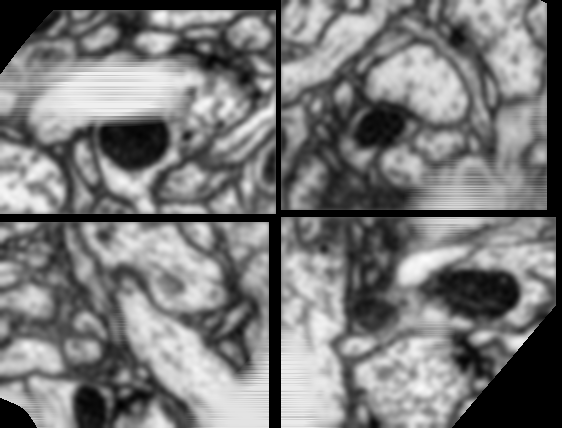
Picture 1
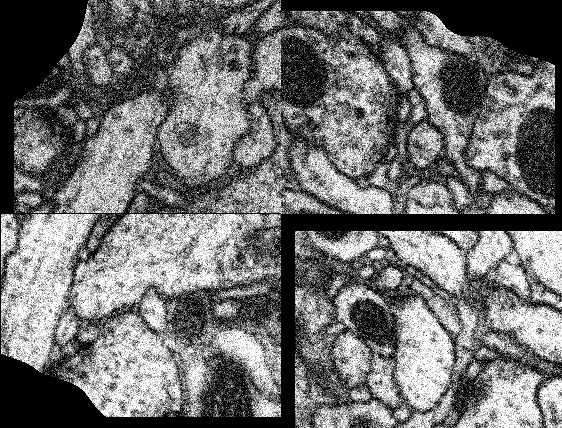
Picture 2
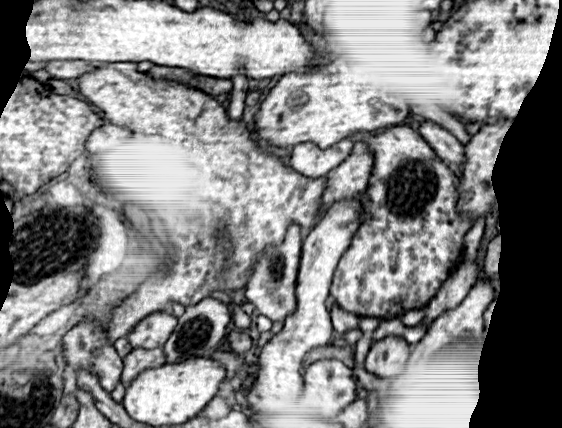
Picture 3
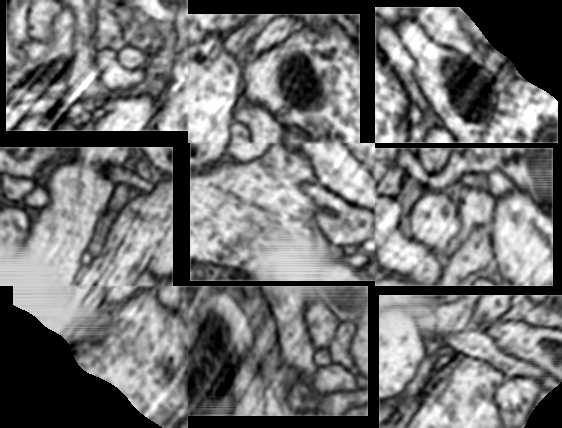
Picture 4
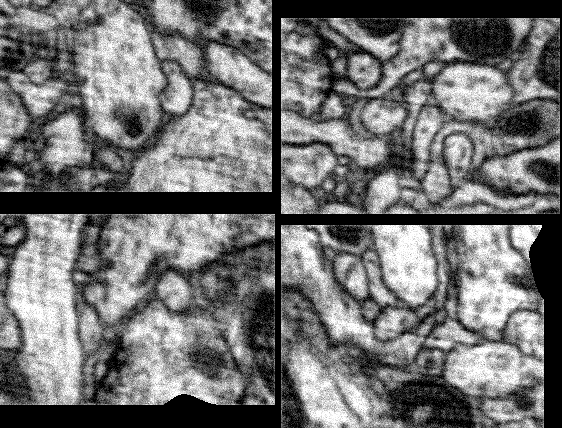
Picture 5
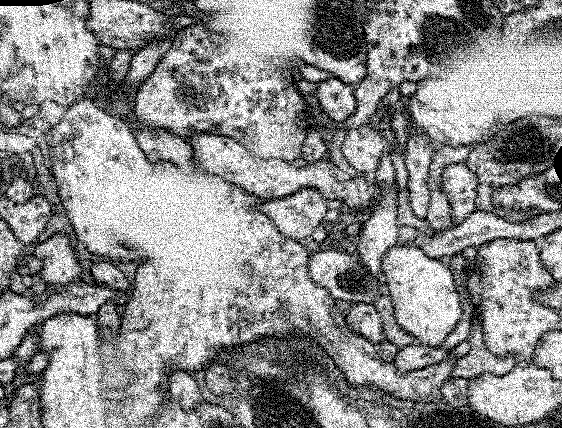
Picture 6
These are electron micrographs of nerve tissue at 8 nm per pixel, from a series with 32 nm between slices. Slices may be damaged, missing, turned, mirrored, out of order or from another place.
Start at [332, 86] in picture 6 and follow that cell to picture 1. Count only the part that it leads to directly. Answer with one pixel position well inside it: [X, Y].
[247, 33]

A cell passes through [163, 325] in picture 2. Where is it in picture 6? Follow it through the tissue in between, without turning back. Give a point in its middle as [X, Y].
[183, 387]

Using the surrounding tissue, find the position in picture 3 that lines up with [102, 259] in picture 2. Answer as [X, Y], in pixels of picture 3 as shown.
[146, 83]

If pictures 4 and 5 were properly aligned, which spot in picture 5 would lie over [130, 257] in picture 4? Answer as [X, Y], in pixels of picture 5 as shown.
[138, 263]

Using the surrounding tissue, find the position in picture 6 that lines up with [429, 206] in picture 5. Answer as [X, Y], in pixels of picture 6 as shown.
[432, 241]

